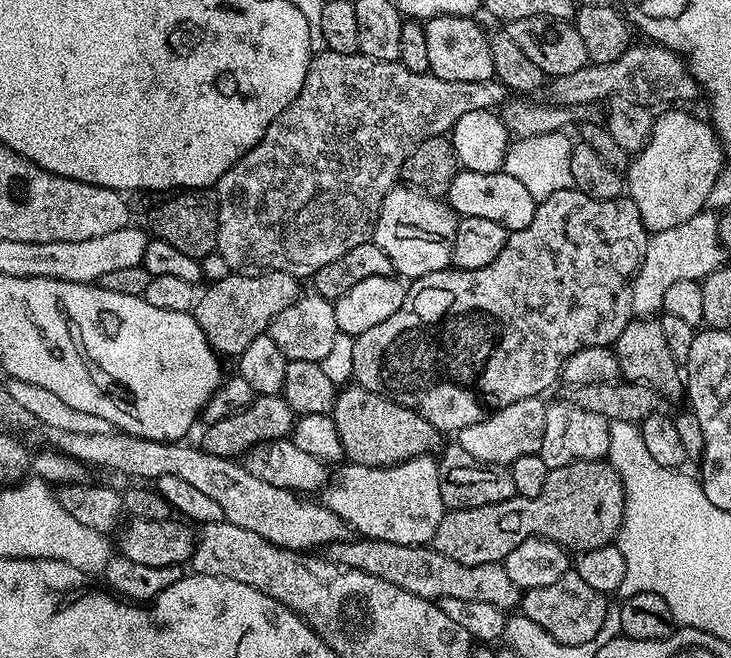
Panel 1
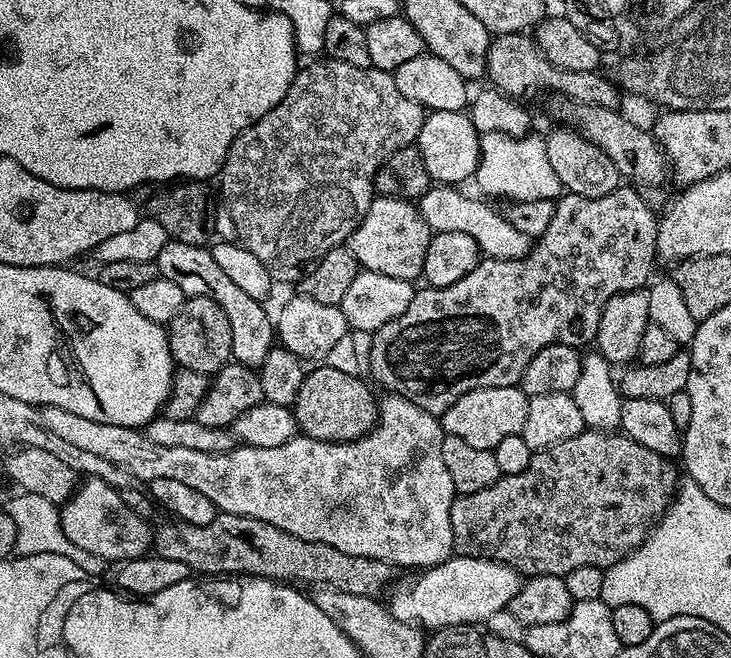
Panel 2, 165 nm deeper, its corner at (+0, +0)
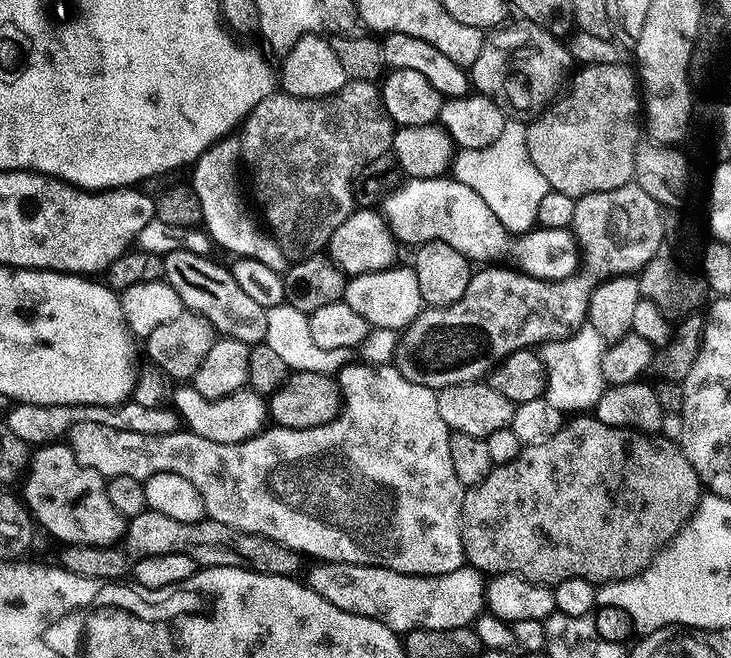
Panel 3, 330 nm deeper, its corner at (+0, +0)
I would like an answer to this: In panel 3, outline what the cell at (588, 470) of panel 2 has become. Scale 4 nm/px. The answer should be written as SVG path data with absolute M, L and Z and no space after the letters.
M580 414L569 419L564 427L558 429L546 442L538 442L524 446L513 461L497 464L482 482L467 489L462 502L462 518L460 533L464 547L464 559L481 574L501 576L507 572L532 580L536 584L554 586L558 582L566 582L566 578L586 578L591 584L609 584L615 580L626 580L637 576L645 568L652 565L653 560L663 553L669 544L685 531L686 525L696 514L696 508L702 499L700 475L697 474L687 453L679 443L667 440L664 434L641 432L638 428L615 428L606 426L606 422L598 422L595 415Z

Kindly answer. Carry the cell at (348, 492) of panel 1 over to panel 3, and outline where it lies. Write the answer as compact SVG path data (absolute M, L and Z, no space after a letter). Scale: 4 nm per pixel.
M351 362L340 369L338 389L342 401L340 412L322 426L314 426L306 430L268 426L257 436L252 436L249 440L243 440L237 444L210 442L210 438L202 438L187 430L177 430L170 434L134 434L130 430L114 430L114 426L101 426L94 423L83 423L82 426L76 426L74 430L68 432L66 443L72 449L74 458L82 462L82 466L94 470L99 476L105 478L129 476L146 481L154 474L178 474L182 478L187 478L194 485L194 490L202 494L207 519L217 520L243 532L265 536L305 557L312 556L308 558L316 562L329 560L347 564L365 564L411 576L441 576L465 567L460 519L466 489L462 482L458 482L454 474L454 462L450 462L452 432L446 426L446 422L442 422L442 414L438 414L437 389L418 386L418 382L410 382L410 378L403 376L399 368L395 366L377 366L363 362Z

